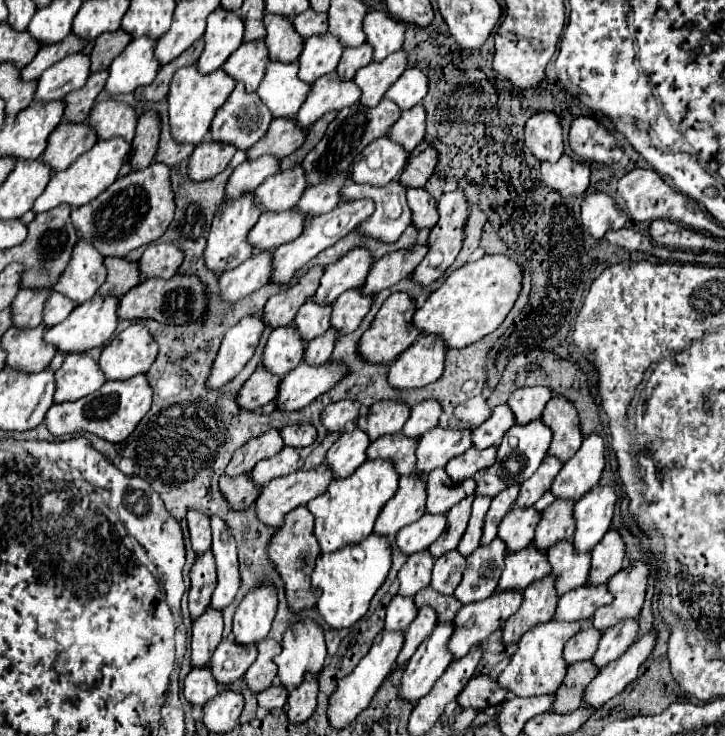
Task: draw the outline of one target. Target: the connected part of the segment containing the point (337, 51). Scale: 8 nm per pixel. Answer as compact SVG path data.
M330 33L310 37L304 43L304 51L298 57L300 81L306 81L308 85L312 85L318 77L334 73L342 51L344 51L344 47L340 45L340 41L334 35L330 37Z

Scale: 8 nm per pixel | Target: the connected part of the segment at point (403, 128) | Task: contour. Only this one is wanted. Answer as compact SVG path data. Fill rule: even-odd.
M416 105L410 111L404 111L402 117L392 125L390 129L390 139L404 147L406 153L410 153L422 139L424 139L424 129L426 129L426 113L422 105Z

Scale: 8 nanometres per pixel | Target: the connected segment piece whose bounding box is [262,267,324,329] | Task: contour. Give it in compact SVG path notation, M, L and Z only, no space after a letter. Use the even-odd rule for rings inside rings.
M312 267L304 277L300 277L298 285L282 289L280 293L272 295L264 305L264 313L262 313L262 319L266 321L266 325L272 329L292 325L298 309L306 303L306 299L314 297L320 285L322 273L324 273L322 267Z

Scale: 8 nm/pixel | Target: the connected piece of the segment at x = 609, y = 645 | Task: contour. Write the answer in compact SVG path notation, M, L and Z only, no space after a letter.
M636 619L622 621L616 627L604 631L602 639L598 643L598 651L592 657L592 663L598 669L604 669L608 663L616 661L618 657L622 657L622 653L626 653L626 649L634 643L636 635L638 635L638 621Z

